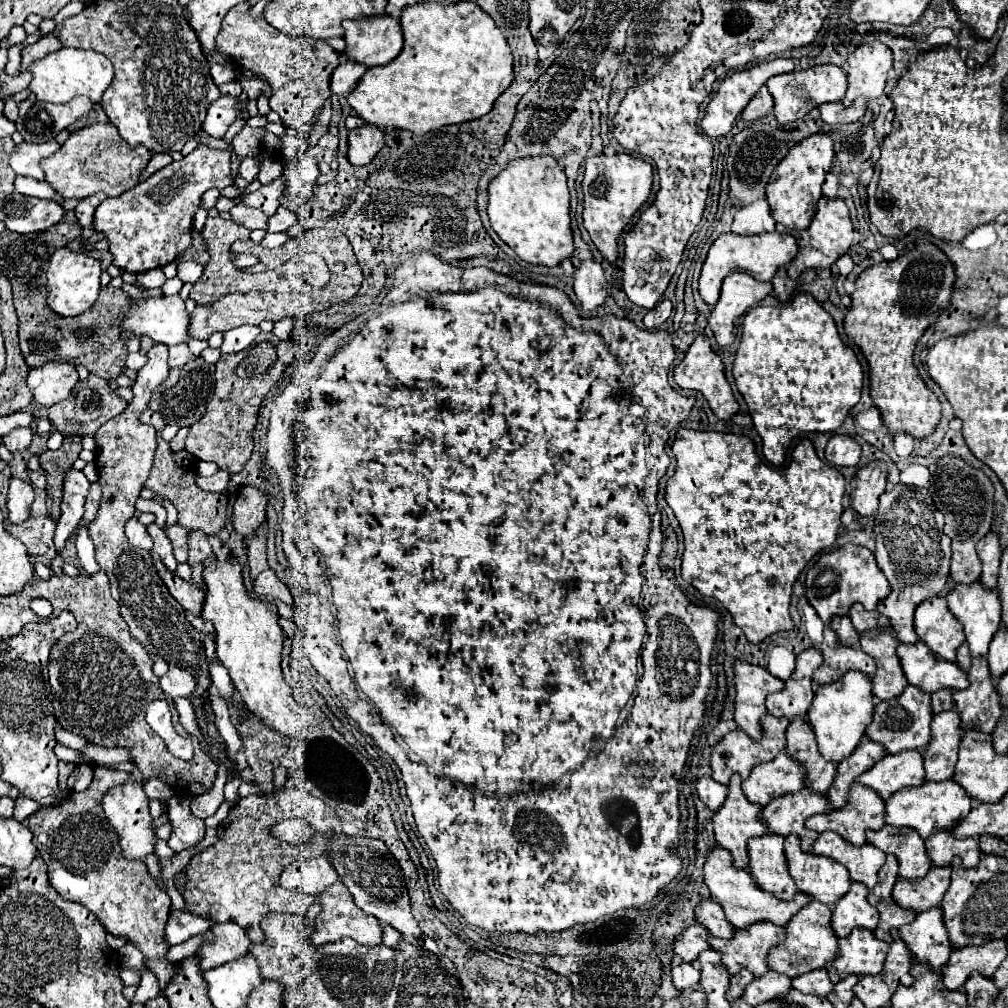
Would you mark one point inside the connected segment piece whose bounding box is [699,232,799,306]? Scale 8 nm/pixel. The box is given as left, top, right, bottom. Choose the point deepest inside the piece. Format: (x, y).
(759, 256)

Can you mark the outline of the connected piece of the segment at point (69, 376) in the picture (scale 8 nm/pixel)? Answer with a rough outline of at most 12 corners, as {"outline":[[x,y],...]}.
{"outline":[[73,364],[33,368],[27,386],[47,408],[69,398],[79,378]]}

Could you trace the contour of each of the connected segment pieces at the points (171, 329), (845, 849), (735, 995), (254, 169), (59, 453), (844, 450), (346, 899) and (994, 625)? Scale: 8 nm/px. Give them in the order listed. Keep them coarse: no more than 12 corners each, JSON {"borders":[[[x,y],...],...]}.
{"borders":[[[175,296],[131,298],[123,336],[189,342],[189,314]],[[835,832],[819,834],[811,852],[843,864],[851,880],[877,884],[885,852],[855,848]],[[749,970],[731,976],[729,1000],[739,1000],[743,988],[753,980]],[[245,158],[239,166],[239,174],[253,182],[259,172],[257,158]],[[67,436],[39,464],[47,474],[47,510],[59,518],[63,472],[81,452],[81,438]],[[833,436],[825,458],[835,466],[857,466],[861,446],[851,436]],[[337,880],[317,898],[315,946],[381,944],[381,924]],[[979,582],[947,594],[971,656],[985,656],[1001,628],[997,590]]]}

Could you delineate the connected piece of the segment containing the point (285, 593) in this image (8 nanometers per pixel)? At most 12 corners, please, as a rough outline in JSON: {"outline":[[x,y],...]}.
{"outline":[[271,568],[255,578],[253,590],[293,606],[291,592]]}

